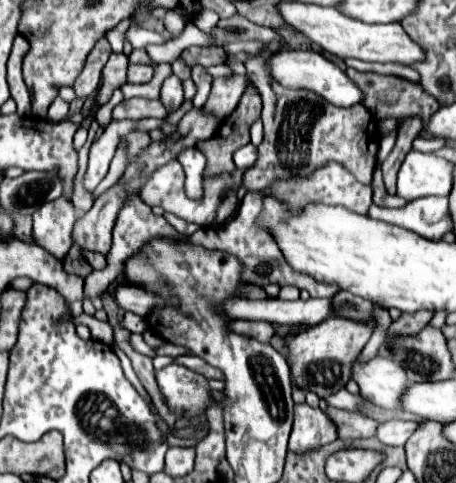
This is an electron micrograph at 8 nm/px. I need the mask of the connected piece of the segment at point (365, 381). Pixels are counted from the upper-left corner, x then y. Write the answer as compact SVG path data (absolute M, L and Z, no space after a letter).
M374 356L368 362L356 360L352 366L352 380L356 380L360 394L380 408L400 408L400 396L408 386L406 372L390 358Z

